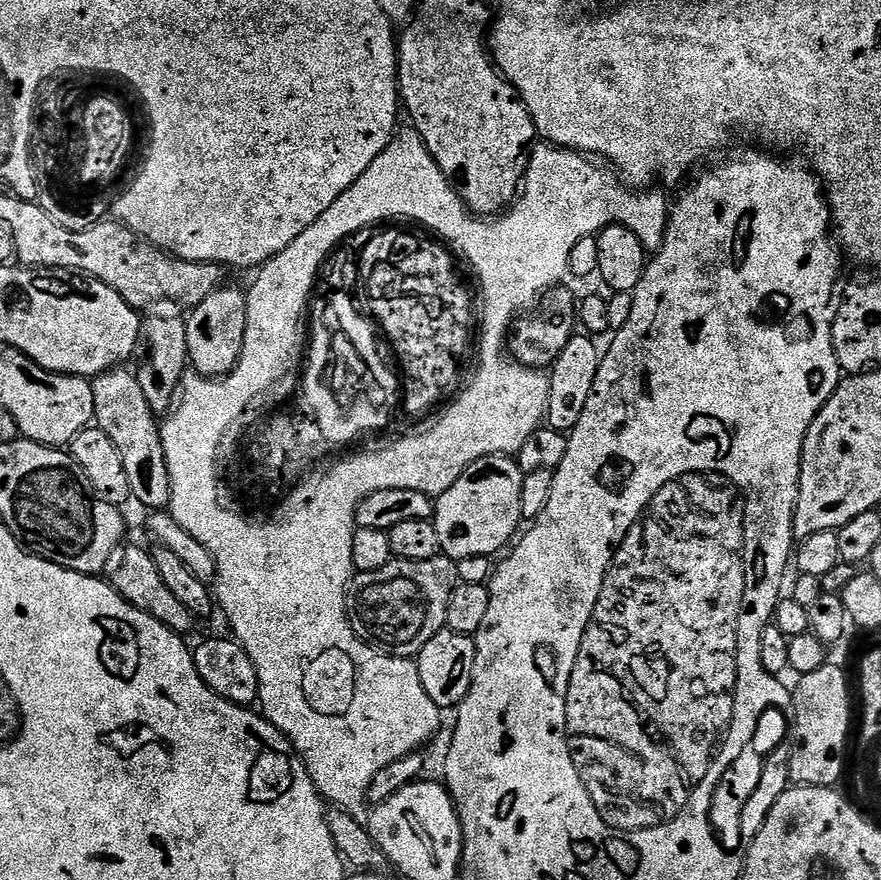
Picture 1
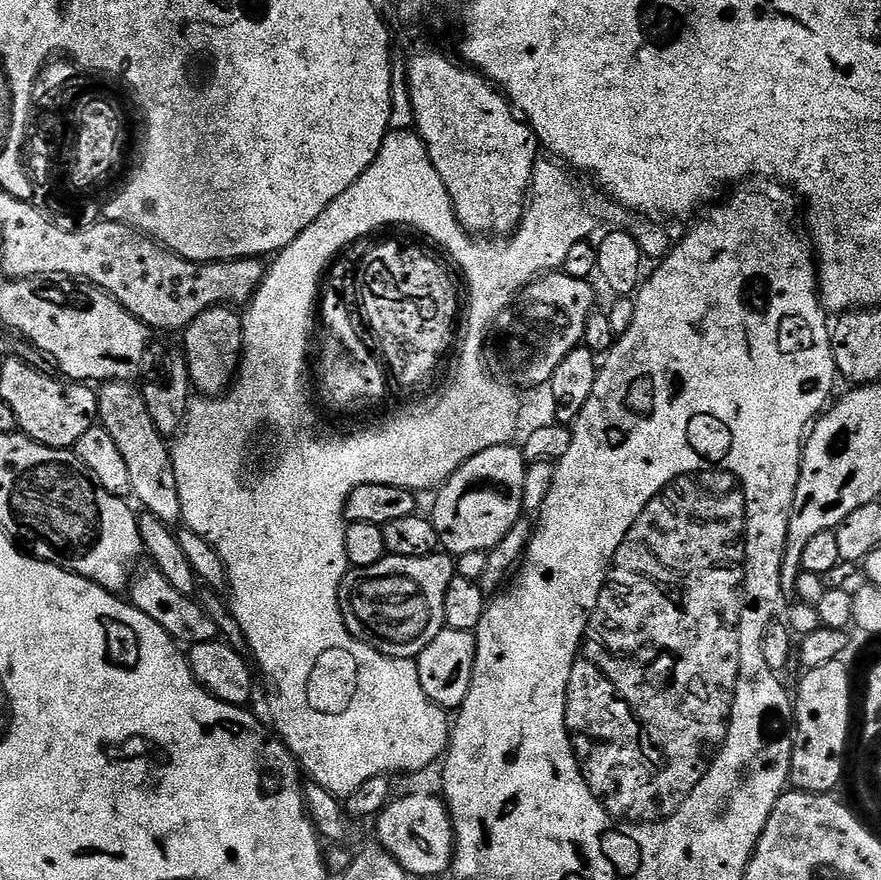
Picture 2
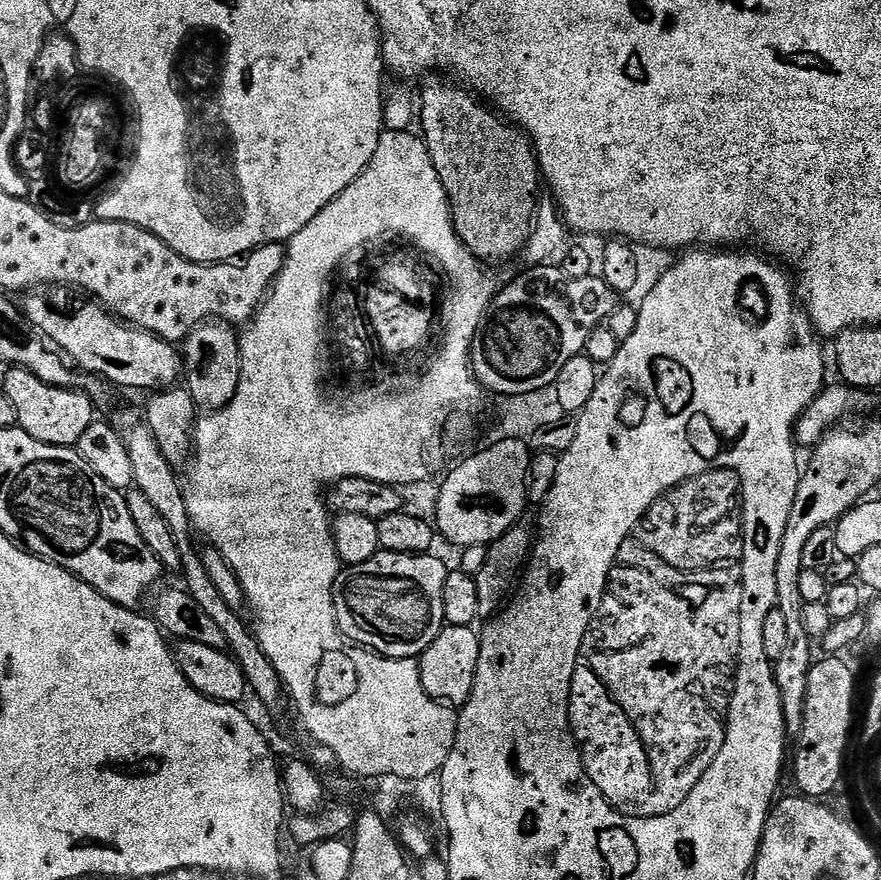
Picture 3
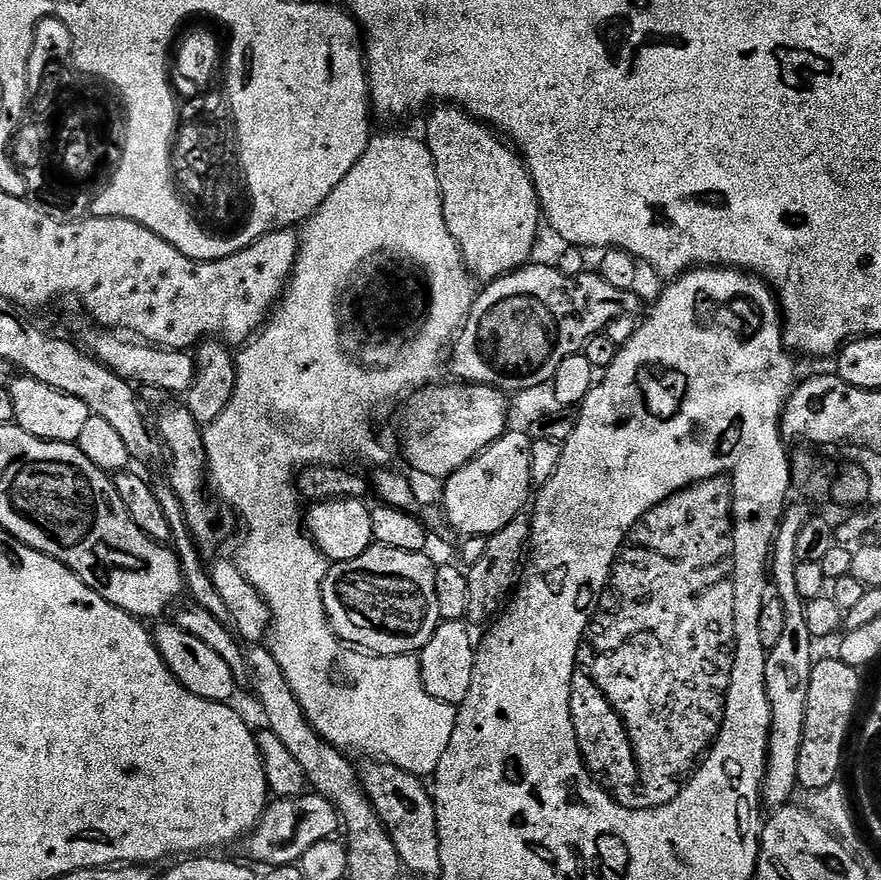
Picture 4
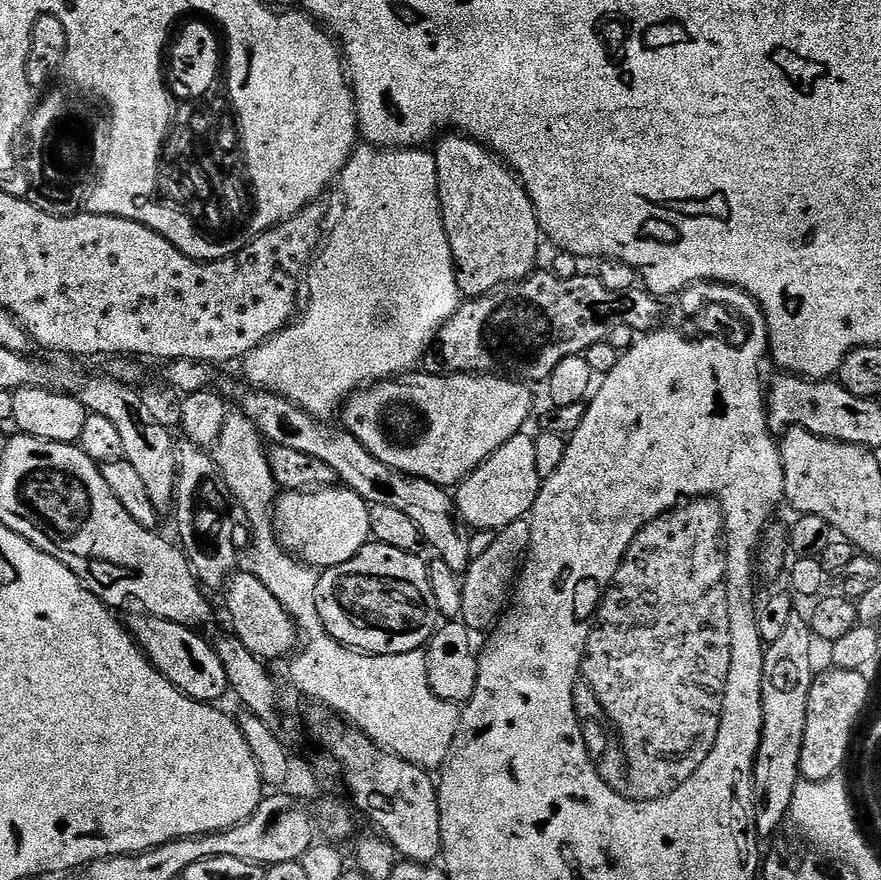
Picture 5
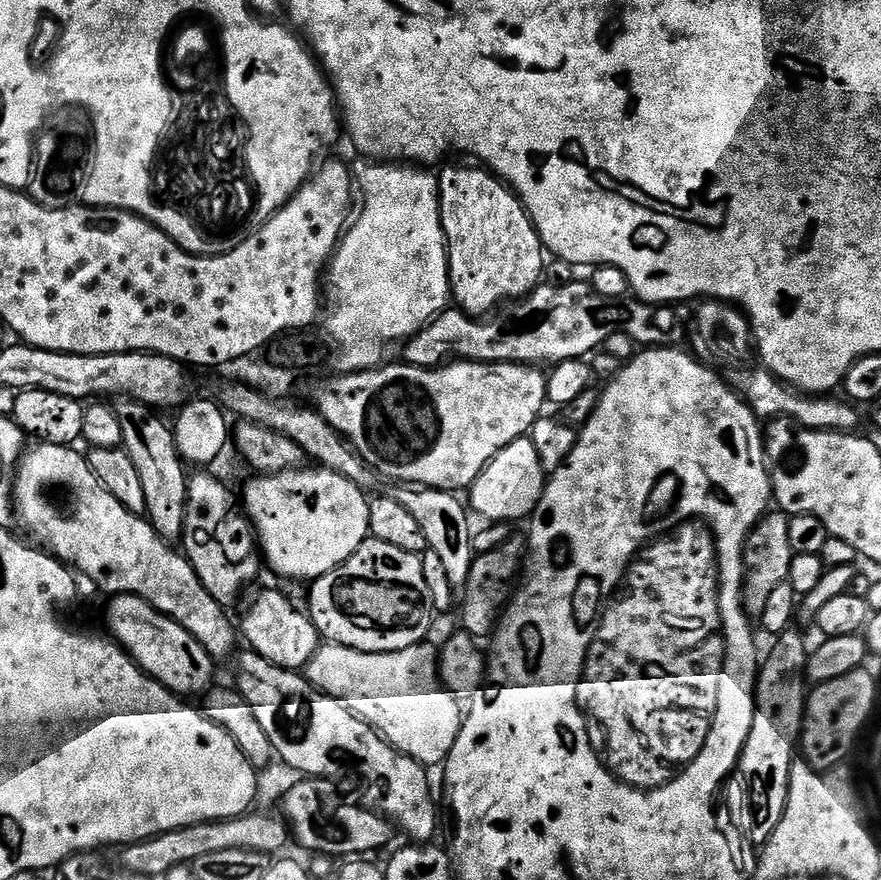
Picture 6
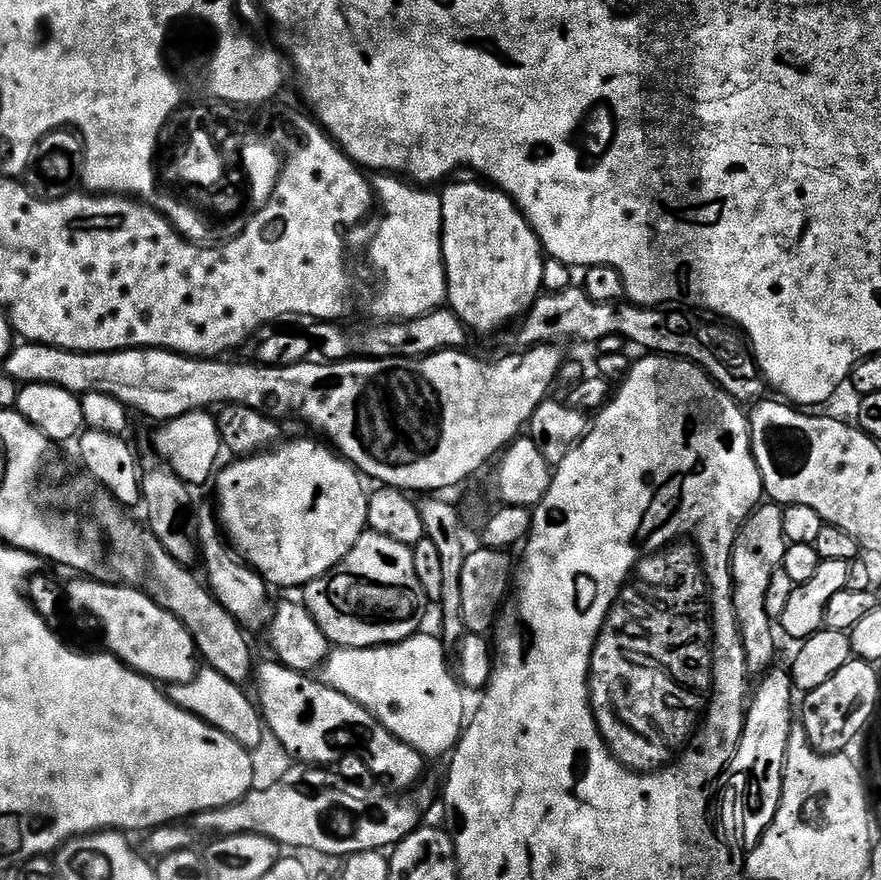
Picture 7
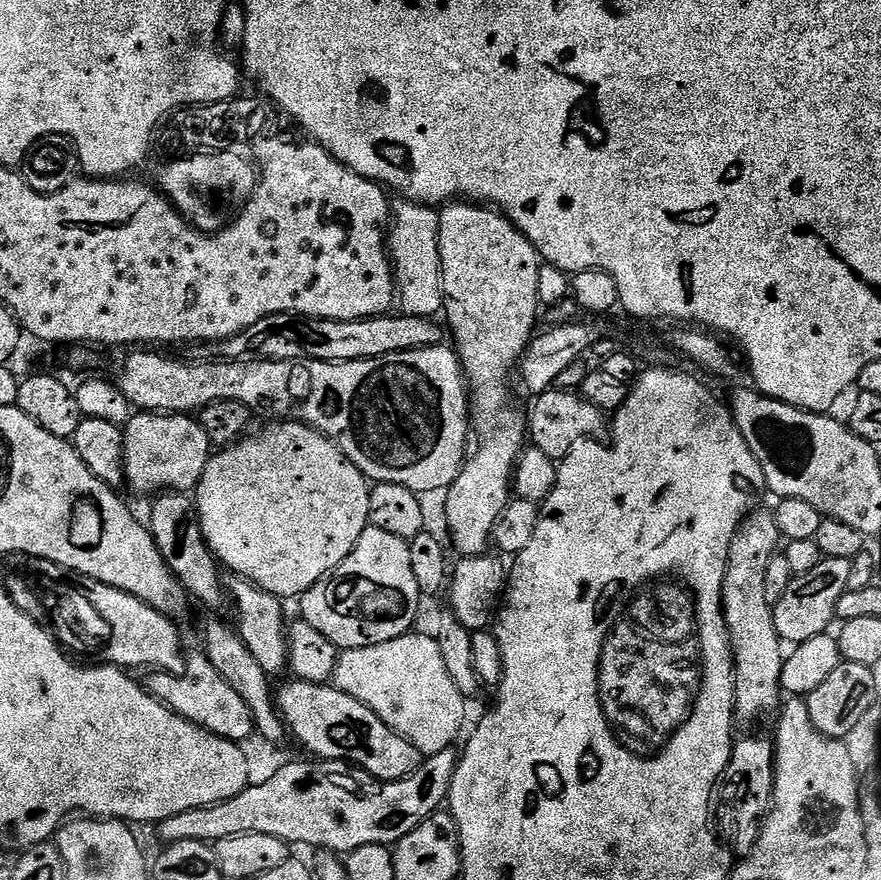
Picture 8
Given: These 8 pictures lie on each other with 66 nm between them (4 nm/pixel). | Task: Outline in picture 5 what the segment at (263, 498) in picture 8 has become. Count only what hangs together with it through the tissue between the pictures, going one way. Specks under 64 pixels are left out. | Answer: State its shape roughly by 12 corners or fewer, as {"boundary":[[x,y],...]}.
{"boundary":[[343,486],[281,491],[281,544],[317,569],[369,543],[369,505]]}

